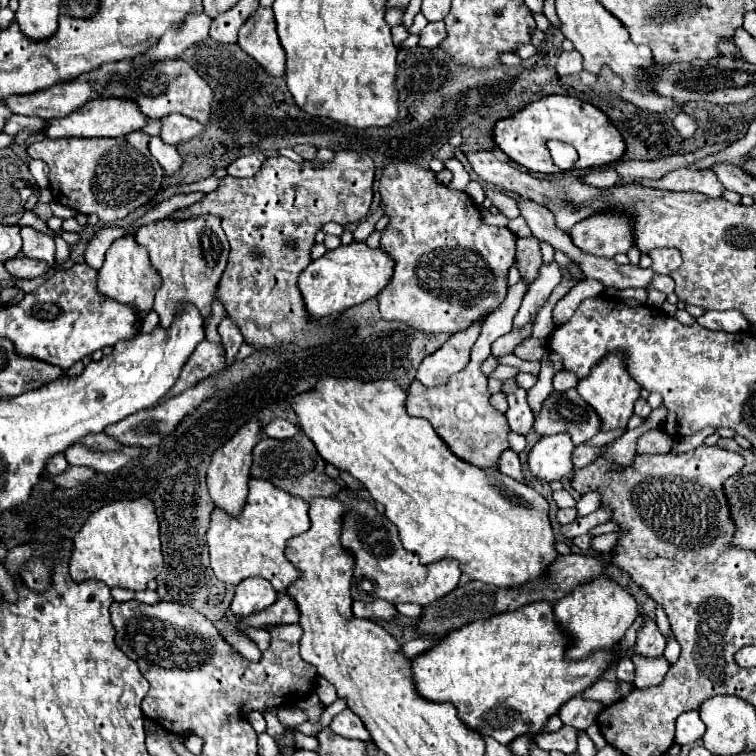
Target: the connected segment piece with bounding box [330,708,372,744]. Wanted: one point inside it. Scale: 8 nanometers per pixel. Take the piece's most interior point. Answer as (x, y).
(348, 724)

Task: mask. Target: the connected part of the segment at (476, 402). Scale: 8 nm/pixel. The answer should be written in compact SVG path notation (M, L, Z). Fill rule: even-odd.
M520 280L518 284L514 284L504 302L486 318L480 338L476 340L472 354L470 354L470 362L468 366L454 374L448 384L444 386L436 386L436 388L424 388L420 386L420 382L412 382L412 388L408 388L408 414L410 416L420 416L426 418L432 428L436 430L436 434L446 442L446 446L464 462L470 462L482 470L488 468L498 468L498 458L504 450L510 448L508 442L508 422L506 416L502 412L498 412L492 404L490 404L490 392L488 392L488 378L482 374L480 366L482 362L490 356L490 344L512 330L512 320L516 316L516 310L520 308L520 302L524 298L526 286L524 280Z

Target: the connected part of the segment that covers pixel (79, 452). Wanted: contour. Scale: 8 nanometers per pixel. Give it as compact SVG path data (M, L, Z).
M100 432L74 442L68 450L64 450L64 456L72 466L86 466L96 472L114 472L126 466L130 458L140 456L140 448L124 446L106 432Z

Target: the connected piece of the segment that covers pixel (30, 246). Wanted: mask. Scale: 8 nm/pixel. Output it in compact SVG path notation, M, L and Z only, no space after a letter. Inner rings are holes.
M22 228L20 230L22 236L22 254L26 258L38 258L38 260L46 260L52 262L54 260L54 238L38 232L34 228Z

